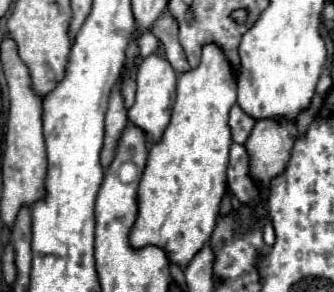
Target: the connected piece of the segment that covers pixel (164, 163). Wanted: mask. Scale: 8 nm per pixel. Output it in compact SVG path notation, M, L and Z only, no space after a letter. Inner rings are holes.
M205 44L201 52L201 62L197 68L179 74L177 82L177 102L173 106L171 122L165 128L159 142L149 150L147 166L139 184L139 216L131 232L131 244L135 248L157 244L165 248L169 260L179 266L187 266L189 260L201 250L209 240L215 218L219 216L219 202L227 192L227 162L231 146L231 128L227 124L229 110L237 100L237 76L217 44Z

